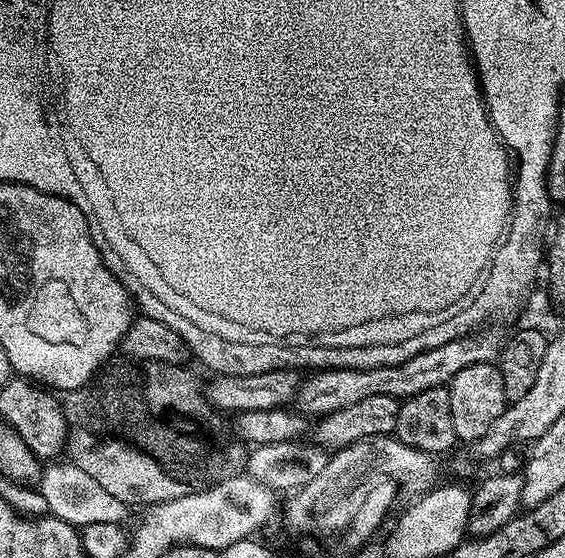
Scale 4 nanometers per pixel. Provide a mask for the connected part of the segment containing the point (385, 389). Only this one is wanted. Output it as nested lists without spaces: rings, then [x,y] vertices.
[[[479,331],[467,334],[458,340],[450,340],[435,348],[424,350],[412,358],[392,366],[379,368],[324,368],[301,381],[298,393],[292,397],[292,404],[297,411],[307,418],[321,418],[336,410],[345,410],[361,402],[363,398],[372,398],[376,394],[388,394],[400,402],[412,398],[416,394],[424,394],[424,390],[441,388],[449,385],[451,378],[460,374],[464,366],[473,364],[489,364],[497,361],[504,343],[504,336],[498,332]]]

